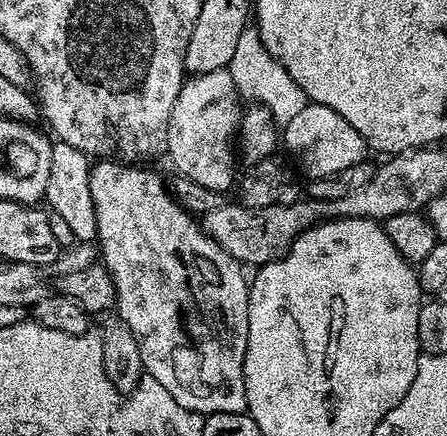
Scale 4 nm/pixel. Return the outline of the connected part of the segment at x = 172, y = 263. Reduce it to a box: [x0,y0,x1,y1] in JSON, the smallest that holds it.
[89,160,249,416]

